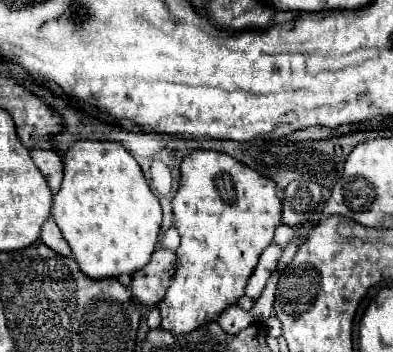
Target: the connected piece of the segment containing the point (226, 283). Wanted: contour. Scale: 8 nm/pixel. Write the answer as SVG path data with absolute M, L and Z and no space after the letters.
M192 151L182 159L180 185L172 199L174 227L182 241L176 249L176 271L170 279L170 287L160 301L162 327L170 331L192 331L200 323L214 321L220 311L234 305L242 295L248 277L252 275L260 253L272 243L274 229L280 223L282 203L276 195L276 183L270 177L258 175L254 169L236 161L220 151Z

